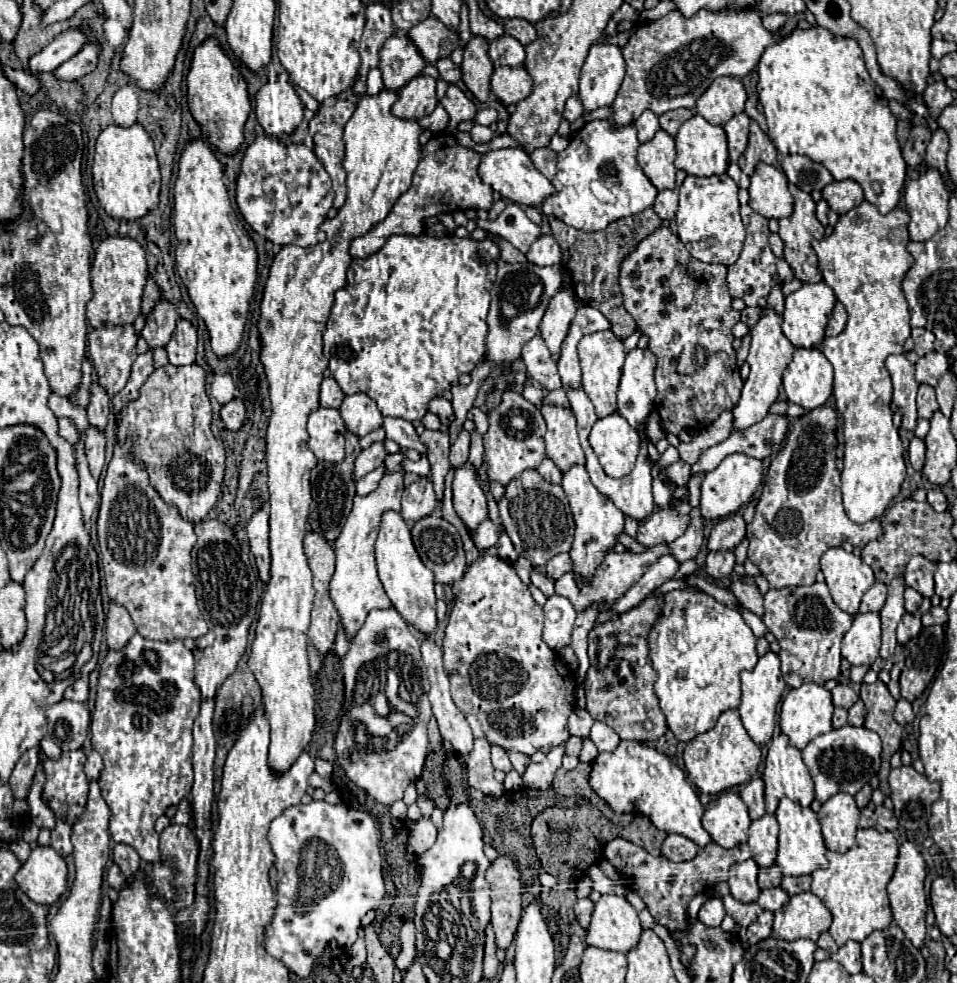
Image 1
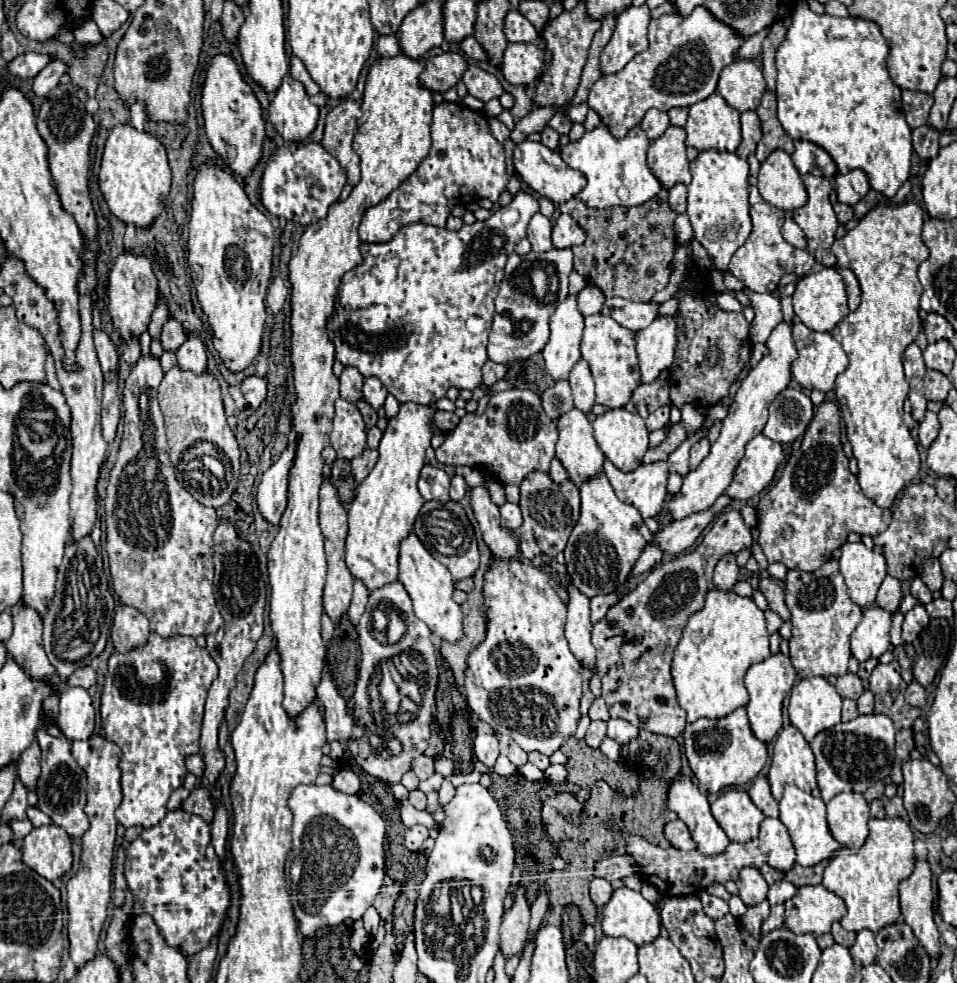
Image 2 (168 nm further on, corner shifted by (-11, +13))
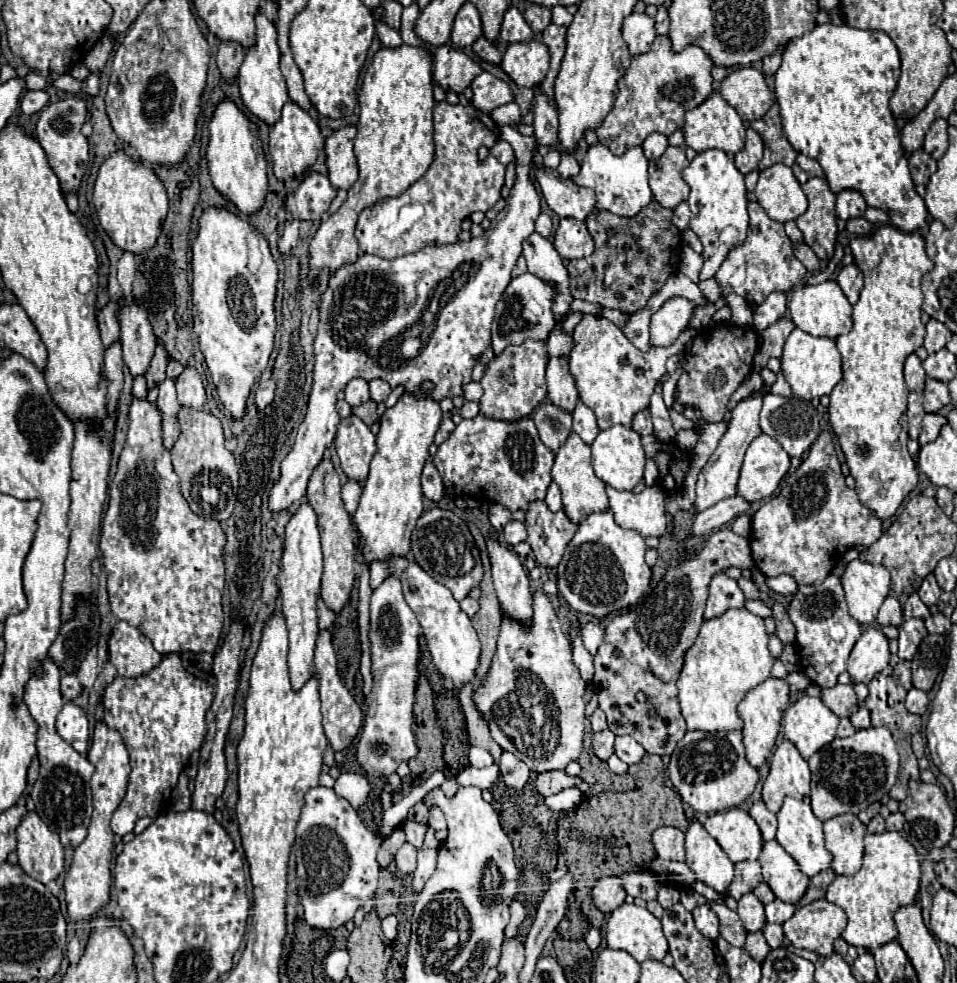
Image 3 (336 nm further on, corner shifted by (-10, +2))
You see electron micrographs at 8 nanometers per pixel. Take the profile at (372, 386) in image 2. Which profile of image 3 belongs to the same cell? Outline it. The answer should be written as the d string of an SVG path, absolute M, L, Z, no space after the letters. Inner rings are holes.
M372 379L370 381L370 395L372 395L372 399L376 403L386 401L386 397L390 395L390 391L392 391L392 387L388 385L388 381L384 381L384 379Z

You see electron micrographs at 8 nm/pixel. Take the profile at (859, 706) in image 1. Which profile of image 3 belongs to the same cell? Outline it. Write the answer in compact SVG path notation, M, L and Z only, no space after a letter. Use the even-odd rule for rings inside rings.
M862 705L862 707L850 717L850 721L852 721L852 725L854 725L856 729L868 729L868 727L870 727L870 713L868 713L868 709Z

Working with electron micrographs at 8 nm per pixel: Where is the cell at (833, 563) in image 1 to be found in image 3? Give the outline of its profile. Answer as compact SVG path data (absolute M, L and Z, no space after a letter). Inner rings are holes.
M856 559L846 567L842 587L850 615L858 623L870 625L876 619L882 601L890 593L890 573L882 565Z

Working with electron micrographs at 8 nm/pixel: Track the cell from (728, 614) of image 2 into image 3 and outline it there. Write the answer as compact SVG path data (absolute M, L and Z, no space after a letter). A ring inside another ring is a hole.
M730 609L722 617L704 621L696 641L684 657L678 679L678 701L688 731L716 733L742 729L736 707L750 689L770 677L772 663L774 659L768 651L768 633L762 617L748 609Z

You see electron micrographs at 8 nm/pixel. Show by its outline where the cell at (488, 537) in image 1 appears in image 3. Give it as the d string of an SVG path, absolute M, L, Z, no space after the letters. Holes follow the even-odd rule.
M510 521L506 527L504 527L504 531L502 531L502 535L504 535L504 541L508 543L508 545L518 545L518 543L522 543L522 541L526 541L526 527L524 527L524 523L520 523L520 521Z

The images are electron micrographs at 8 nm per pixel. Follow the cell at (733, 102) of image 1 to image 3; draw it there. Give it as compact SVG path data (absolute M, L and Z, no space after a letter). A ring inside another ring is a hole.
M738 67L720 83L722 97L738 111L744 121L754 121L766 115L774 105L774 93L760 71L754 67Z

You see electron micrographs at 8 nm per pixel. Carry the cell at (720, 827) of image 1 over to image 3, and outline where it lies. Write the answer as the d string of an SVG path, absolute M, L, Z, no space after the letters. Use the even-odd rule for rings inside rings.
M726 809L706 817L704 829L716 839L732 863L754 861L762 851L760 829L744 809Z

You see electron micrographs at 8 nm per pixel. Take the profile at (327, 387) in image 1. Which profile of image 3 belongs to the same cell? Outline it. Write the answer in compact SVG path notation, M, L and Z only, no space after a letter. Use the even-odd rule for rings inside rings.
M352 379L352 381L346 385L344 391L346 391L346 401L348 401L352 407L356 407L356 405L360 405L360 403L364 403L364 401L370 399L368 381L364 381L364 379Z

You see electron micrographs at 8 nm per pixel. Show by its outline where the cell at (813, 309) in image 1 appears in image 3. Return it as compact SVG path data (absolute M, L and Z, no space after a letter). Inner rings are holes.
M824 281L820 285L800 285L792 291L790 297L790 315L798 329L814 335L836 339L852 329L852 305L844 297L840 285L836 281Z

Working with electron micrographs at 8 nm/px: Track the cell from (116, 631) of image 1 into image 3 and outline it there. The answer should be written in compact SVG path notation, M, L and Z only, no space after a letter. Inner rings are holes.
M126 621L114 625L108 641L108 657L122 677L148 675L162 661L162 655L152 647L152 641Z

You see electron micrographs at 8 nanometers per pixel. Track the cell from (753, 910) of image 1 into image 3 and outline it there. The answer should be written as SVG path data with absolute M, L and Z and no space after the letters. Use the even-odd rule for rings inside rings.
M760 931L760 933L750 933L750 935L746 937L746 945L744 945L744 949L746 949L746 951L750 953L750 957L756 959L758 963L762 963L762 961L766 959L768 951L770 951L768 943L764 941L762 931Z

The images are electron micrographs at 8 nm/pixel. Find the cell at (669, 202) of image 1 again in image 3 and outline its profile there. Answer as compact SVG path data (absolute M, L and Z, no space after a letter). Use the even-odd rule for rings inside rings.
M682 201L682 203L674 209L674 219L672 219L672 223L674 223L680 231L684 231L684 229L688 227L688 221L690 221L690 207L688 207L686 201Z

